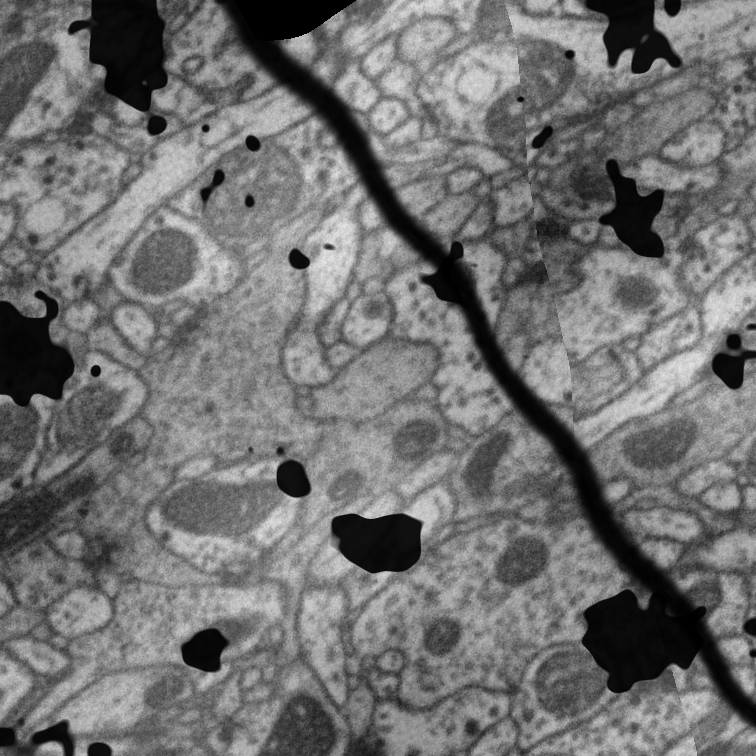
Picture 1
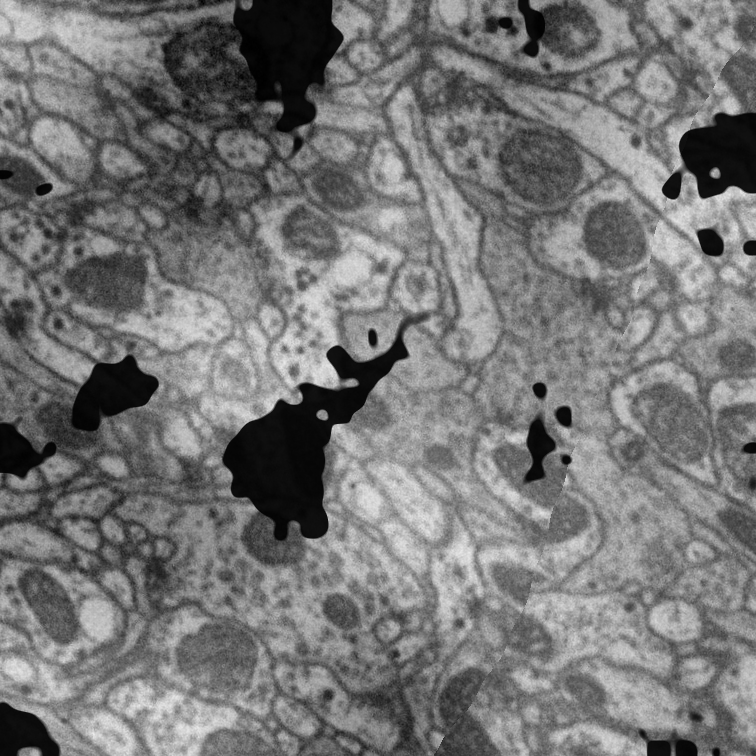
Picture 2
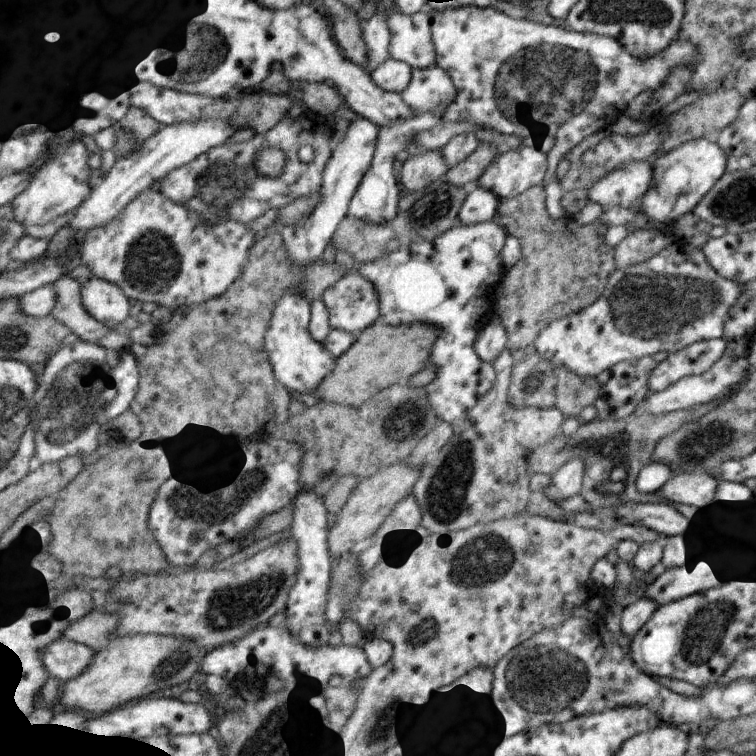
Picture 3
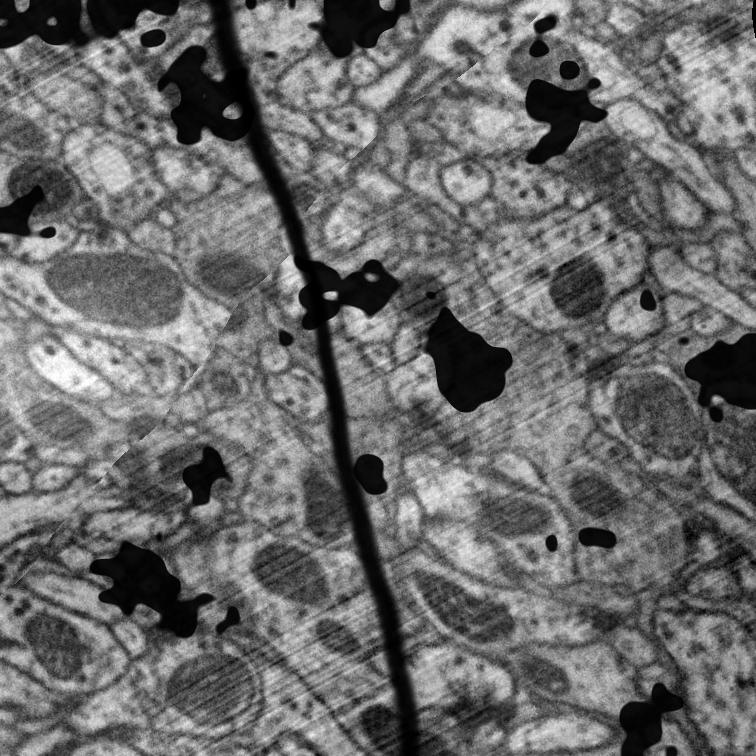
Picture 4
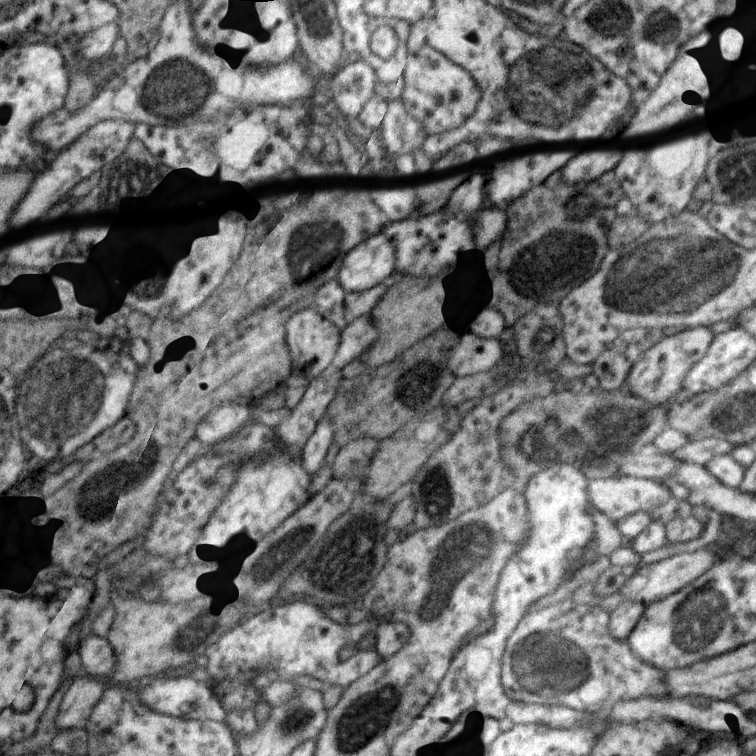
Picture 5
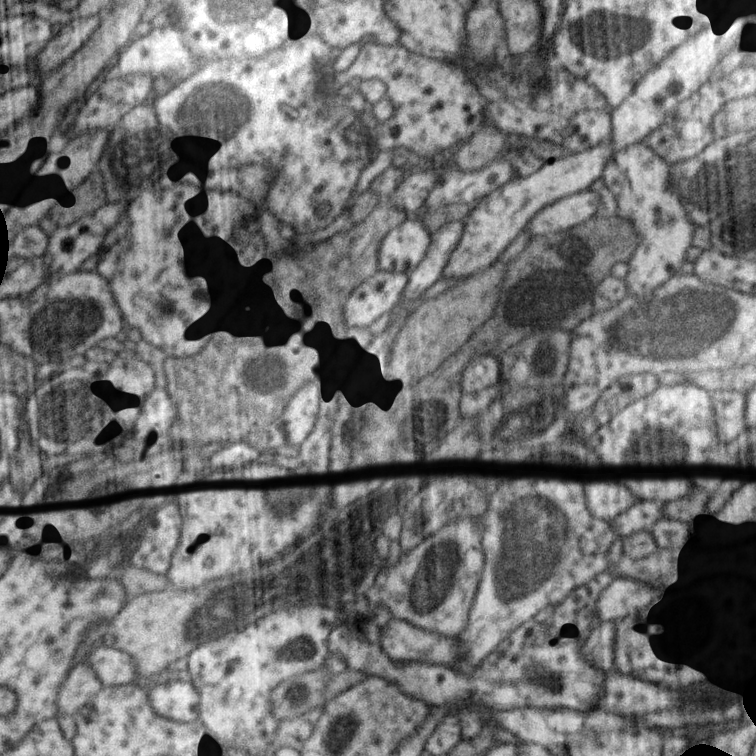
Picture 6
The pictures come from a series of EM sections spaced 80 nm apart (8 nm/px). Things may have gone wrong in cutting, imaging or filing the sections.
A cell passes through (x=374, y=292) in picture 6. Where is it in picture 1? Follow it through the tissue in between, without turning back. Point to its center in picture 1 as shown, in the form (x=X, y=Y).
(x=369, y=320)

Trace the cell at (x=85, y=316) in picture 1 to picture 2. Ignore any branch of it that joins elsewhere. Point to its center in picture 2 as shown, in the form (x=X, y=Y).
(x=692, y=319)

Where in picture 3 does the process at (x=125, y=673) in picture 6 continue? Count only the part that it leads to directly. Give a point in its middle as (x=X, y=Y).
(x=65, y=660)

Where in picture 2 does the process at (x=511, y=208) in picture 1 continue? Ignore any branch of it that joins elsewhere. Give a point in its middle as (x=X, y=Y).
(x=244, y=149)

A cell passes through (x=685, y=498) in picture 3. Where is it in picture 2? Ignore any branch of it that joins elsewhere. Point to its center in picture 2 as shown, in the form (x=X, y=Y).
(x=58, y=469)

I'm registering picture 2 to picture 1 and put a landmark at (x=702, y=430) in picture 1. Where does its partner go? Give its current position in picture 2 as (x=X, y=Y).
(x=38, y=414)

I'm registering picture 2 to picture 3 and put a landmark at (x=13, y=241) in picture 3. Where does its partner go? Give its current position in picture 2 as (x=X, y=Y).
(x=733, y=261)

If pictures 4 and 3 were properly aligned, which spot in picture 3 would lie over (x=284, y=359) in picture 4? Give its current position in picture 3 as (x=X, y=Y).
(x=478, y=351)

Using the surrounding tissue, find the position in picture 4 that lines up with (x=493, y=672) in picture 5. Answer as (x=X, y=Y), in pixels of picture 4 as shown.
(x=270, y=698)

